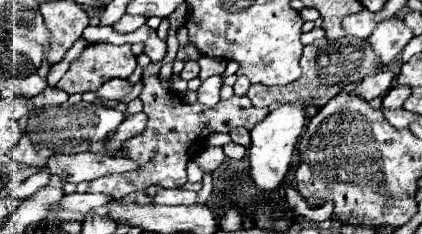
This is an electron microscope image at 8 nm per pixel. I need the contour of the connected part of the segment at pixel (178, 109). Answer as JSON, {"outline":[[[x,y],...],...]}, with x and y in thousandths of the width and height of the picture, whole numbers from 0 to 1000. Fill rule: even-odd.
{"outline":[[[353,274],[339,299],[339,393],[329,419],[339,427],[339,479],[353,496],[353,530],[339,573],[315,581],[291,615],[291,632],[306,650],[301,667],[320,692],[329,692],[329,718],[320,735],[296,744],[258,744],[244,761],[230,761],[216,778],[206,821],[249,821],[268,838],[273,855],[344,812],[363,786],[386,803],[415,803],[443,778],[438,701],[467,658],[481,598],[505,564],[543,564],[547,547],[576,538],[595,556],[614,513],[633,496],[628,462],[604,462],[585,410],[547,410],[538,427],[524,427],[509,462],[491,462],[486,444],[443,444],[424,427],[424,410],[405,385],[391,385],[377,350],[377,274]]]}

